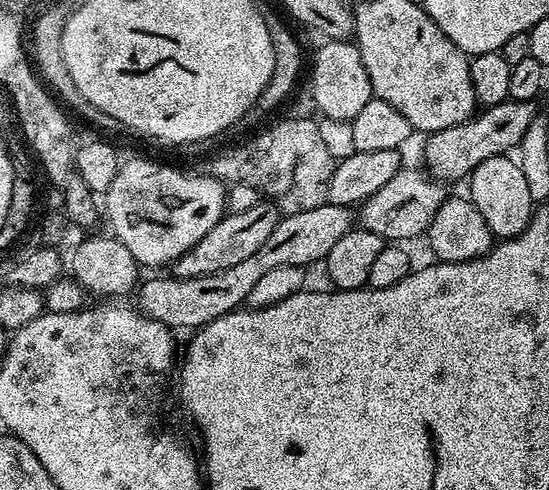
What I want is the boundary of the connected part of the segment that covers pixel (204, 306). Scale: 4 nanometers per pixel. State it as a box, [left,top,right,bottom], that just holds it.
[135,203,353,328]

